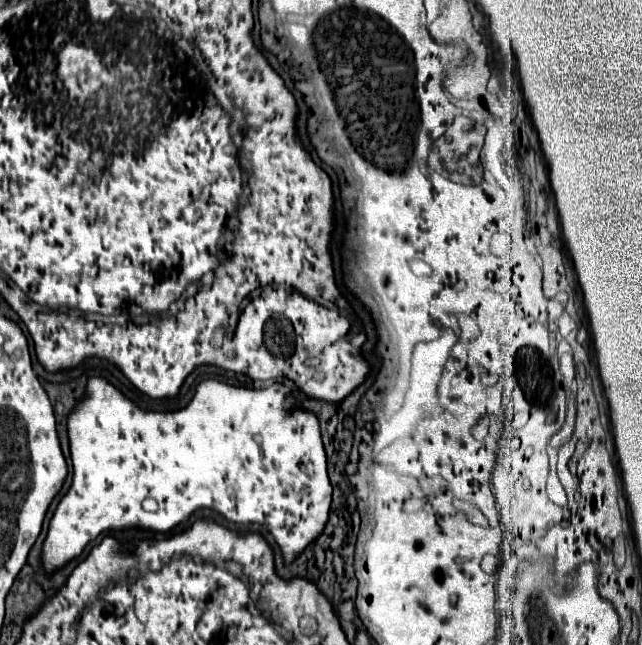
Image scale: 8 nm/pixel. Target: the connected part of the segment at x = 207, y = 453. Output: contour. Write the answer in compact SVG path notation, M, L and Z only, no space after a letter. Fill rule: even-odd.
M89 377L87 387L85 387L85 397L73 407L73 411L67 417L67 435L69 435L69 447L71 447L71 461L73 461L73 481L69 491L65 493L65 497L61 497L51 523L49 523L49 531L47 537L43 541L43 549L41 549L41 565L45 575L53 575L55 571L59 571L61 567L65 567L71 559L79 557L79 553L83 553L83 549L93 541L93 537L99 537L105 531L123 531L123 529L143 529L143 531L171 531L173 527L177 527L179 523L187 521L195 511L199 509L209 509L219 513L221 517L225 517L231 523L257 523L263 525L275 539L275 543L281 549L283 555L283 563L289 565L293 563L307 545L311 545L325 529L325 523L329 519L329 505L331 505L331 483L327 477L327 459L325 459L325 449L323 449L323 441L321 441L321 429L319 429L319 421L313 413L303 411L303 409L291 409L287 407L289 401L289 391L285 389L285 385L275 383L267 389L252 389L245 386L230 385L221 383L217 379L205 379L197 385L193 399L177 411L169 411L169 413L149 413L139 409L131 399L127 399L119 389L115 389L105 377ZM253 453L263 455L261 461L257 461L257 457L251 457ZM143 499L155 499L159 503L159 509L155 513L149 513L141 507Z

